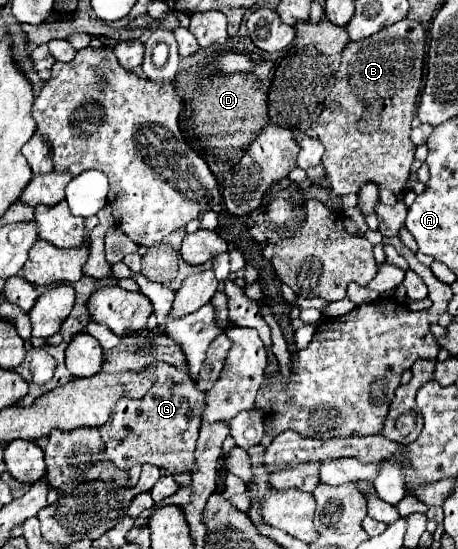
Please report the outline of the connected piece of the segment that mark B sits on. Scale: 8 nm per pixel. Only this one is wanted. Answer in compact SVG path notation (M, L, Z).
M399 20L397 24L383 28L381 32L359 40L349 42L337 72L337 84L325 100L323 112L313 122L315 136L323 142L323 168L325 180L331 184L331 190L337 196L357 194L359 188L367 182L385 186L393 194L403 192L409 178L409 168L415 160L415 144L411 142L411 120L417 112L417 102L423 90L423 68L427 54L427 32L415 20Z

